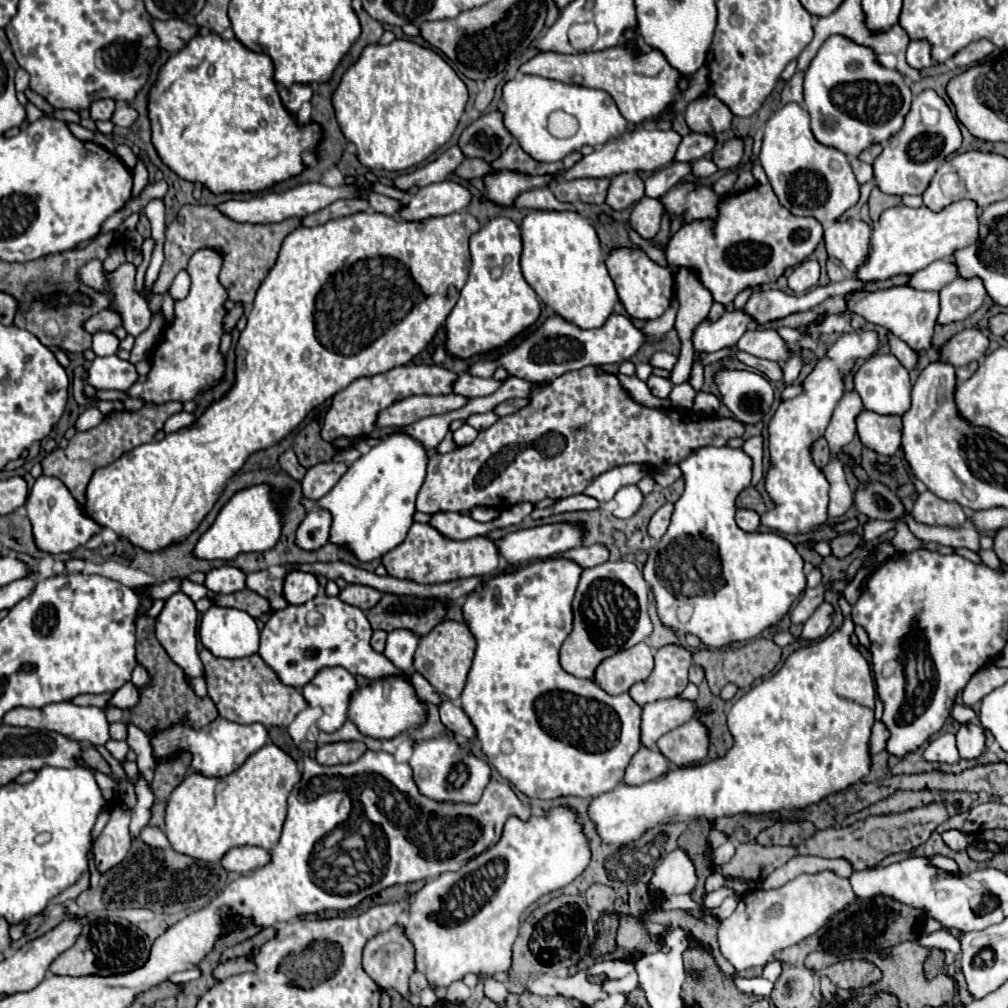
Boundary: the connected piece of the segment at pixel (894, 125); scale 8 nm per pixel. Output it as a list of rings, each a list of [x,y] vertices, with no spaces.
[[[831,36],[821,46],[809,70],[805,72],[803,106],[811,116],[811,130],[821,144],[837,148],[847,156],[859,156],[861,150],[869,148],[871,144],[883,144],[893,134],[897,134],[897,130],[901,130],[903,118],[911,106],[911,90],[897,70],[887,70],[879,66],[875,60],[875,54],[869,48],[849,42],[843,36]]]

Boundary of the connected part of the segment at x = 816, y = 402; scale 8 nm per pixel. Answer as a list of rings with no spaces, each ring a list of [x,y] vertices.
[[[855,330],[843,334],[823,358],[817,360],[813,372],[801,382],[803,392],[779,404],[767,426],[767,446],[771,468],[765,474],[765,490],[773,500],[773,508],[761,516],[765,528],[785,534],[809,534],[827,522],[829,482],[811,460],[811,444],[823,436],[837,402],[845,394],[845,376],[855,366],[855,360],[869,360],[879,350],[875,330]]]

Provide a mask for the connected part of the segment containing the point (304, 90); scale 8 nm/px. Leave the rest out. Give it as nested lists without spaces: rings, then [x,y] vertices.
[[[293,84],[291,88],[277,86],[277,90],[279,90],[279,96],[281,96],[283,106],[285,106],[287,112],[291,112],[293,116],[299,112],[301,104],[303,104],[303,102],[309,102],[311,96],[313,96],[311,86],[303,86],[303,84]]]

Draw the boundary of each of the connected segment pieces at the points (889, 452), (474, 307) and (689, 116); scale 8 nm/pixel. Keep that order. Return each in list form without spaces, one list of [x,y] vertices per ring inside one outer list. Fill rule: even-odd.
[[[863,410],[857,418],[857,432],[863,446],[883,456],[893,456],[901,448],[901,418],[881,416]]]
[[[493,218],[471,240],[471,272],[461,296],[447,316],[447,352],[459,358],[489,352],[503,346],[521,330],[531,326],[541,312],[535,290],[527,284],[519,268],[521,232],[509,218]]]
[[[705,96],[691,102],[685,110],[685,122],[691,132],[719,134],[731,128],[731,110],[715,96]]]

